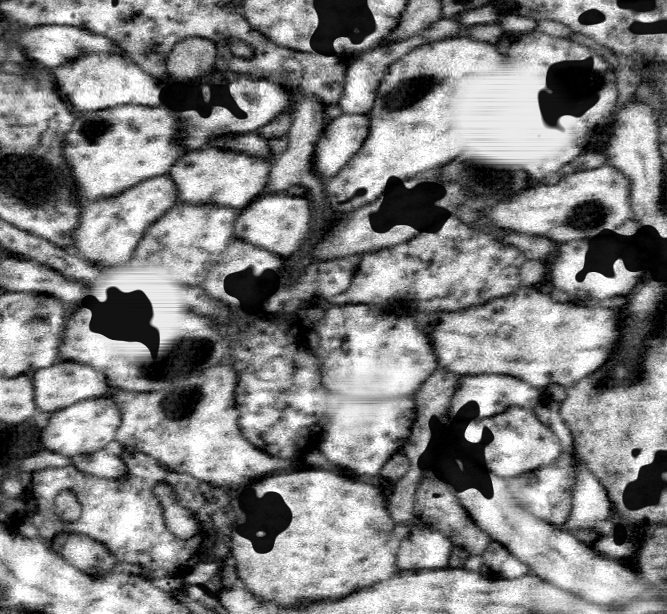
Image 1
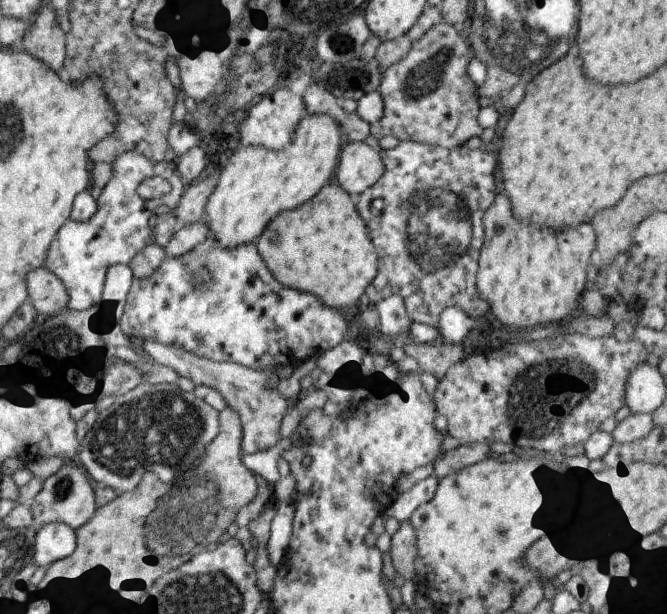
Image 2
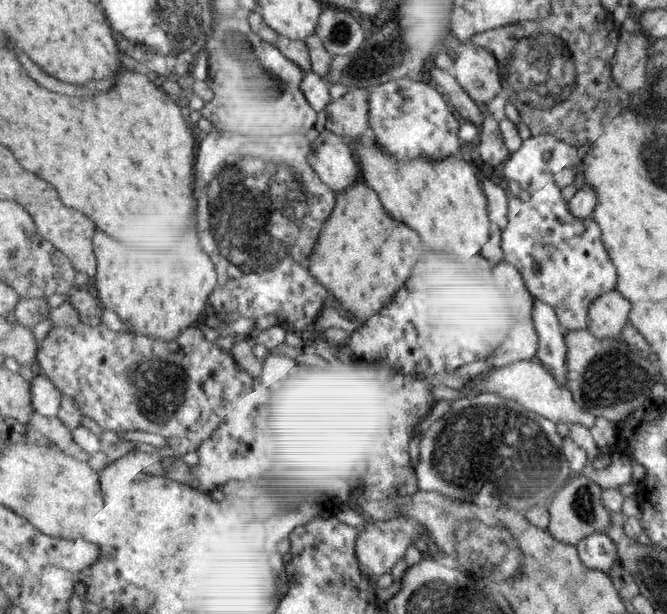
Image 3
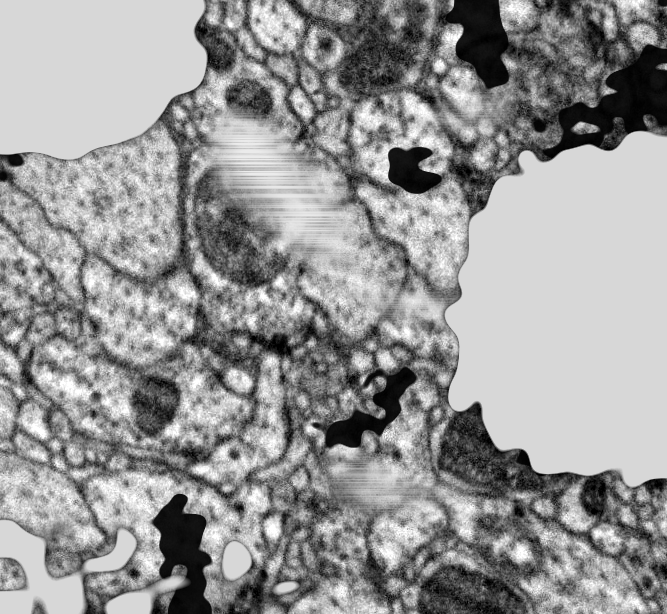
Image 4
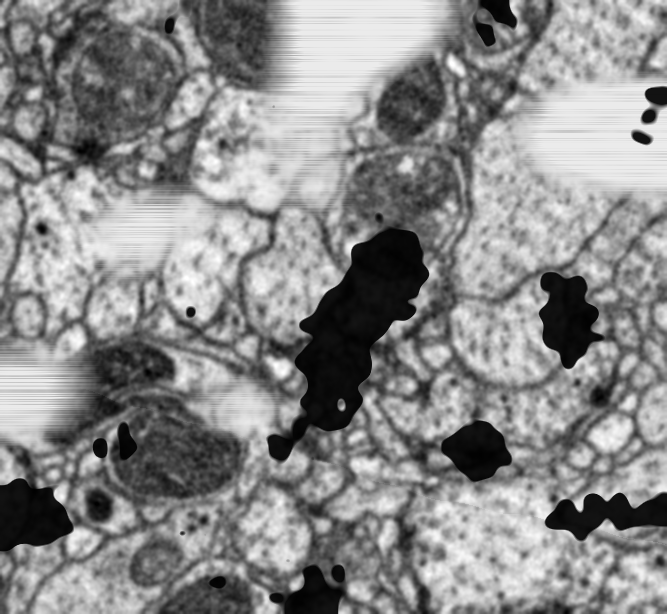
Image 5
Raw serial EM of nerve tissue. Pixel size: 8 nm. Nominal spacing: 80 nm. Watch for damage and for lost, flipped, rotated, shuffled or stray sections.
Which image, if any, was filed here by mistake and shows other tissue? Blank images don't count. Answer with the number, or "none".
1

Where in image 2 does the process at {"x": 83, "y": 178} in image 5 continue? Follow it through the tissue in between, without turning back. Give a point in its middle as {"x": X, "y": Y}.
{"x": 80, "y": 257}

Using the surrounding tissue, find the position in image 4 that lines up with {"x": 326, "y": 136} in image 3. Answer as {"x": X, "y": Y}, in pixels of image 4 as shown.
{"x": 312, "y": 148}

